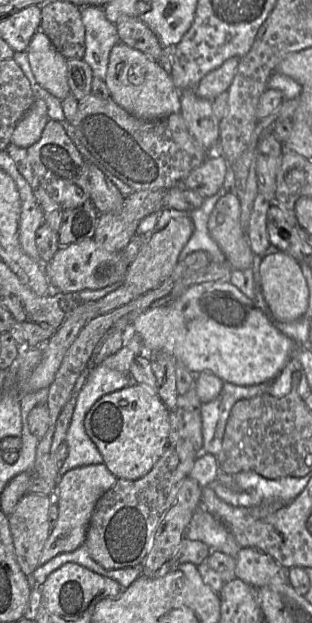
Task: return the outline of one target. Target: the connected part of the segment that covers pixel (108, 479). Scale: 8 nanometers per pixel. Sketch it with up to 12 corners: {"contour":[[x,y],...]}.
{"contour":[[104,463],[61,475],[39,565],[83,545],[117,479]]}

